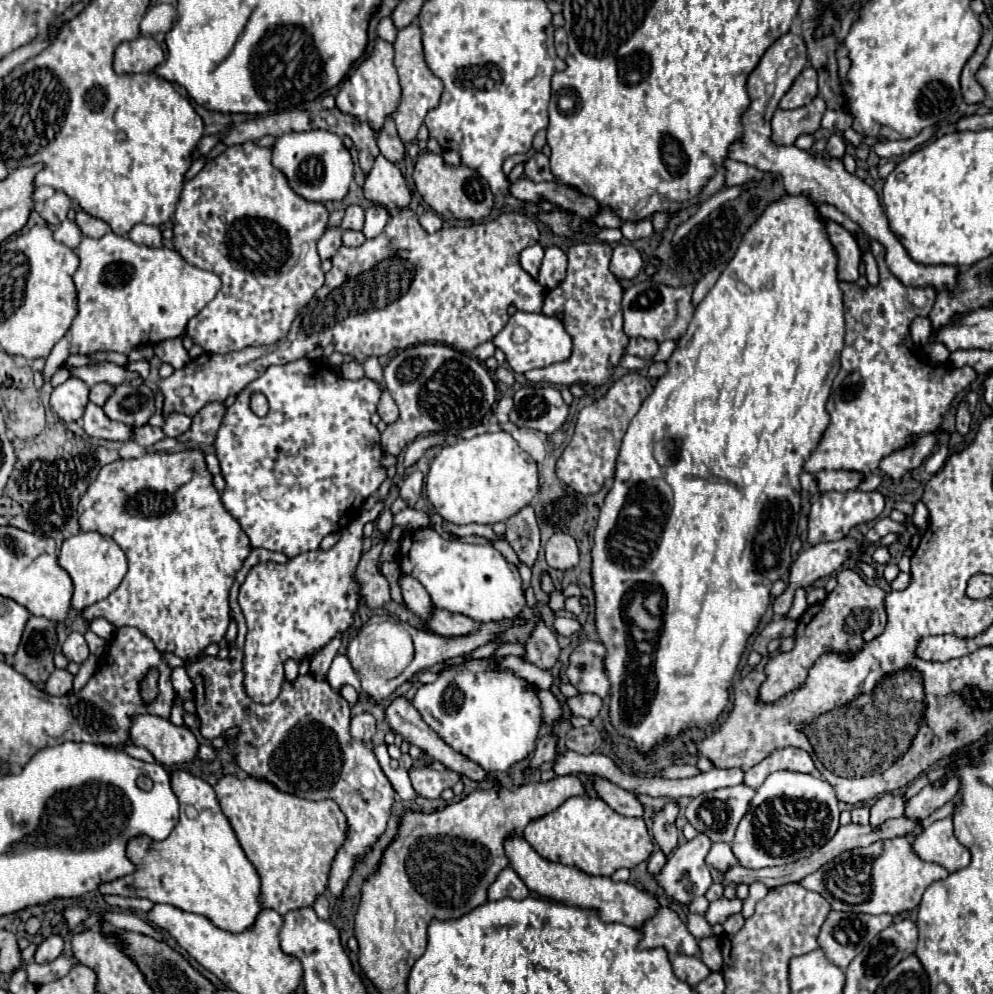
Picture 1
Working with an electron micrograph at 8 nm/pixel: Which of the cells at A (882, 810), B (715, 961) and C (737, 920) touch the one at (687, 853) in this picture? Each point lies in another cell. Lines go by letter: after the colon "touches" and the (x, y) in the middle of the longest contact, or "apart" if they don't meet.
A: apart
B: apart
C: apart

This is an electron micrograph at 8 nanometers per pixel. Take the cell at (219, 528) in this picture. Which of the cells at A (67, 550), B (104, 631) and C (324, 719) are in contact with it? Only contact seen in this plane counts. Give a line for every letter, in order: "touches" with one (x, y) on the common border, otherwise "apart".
A: touches (124, 554)
B: touches (105, 619)
C: touches (233, 582)

